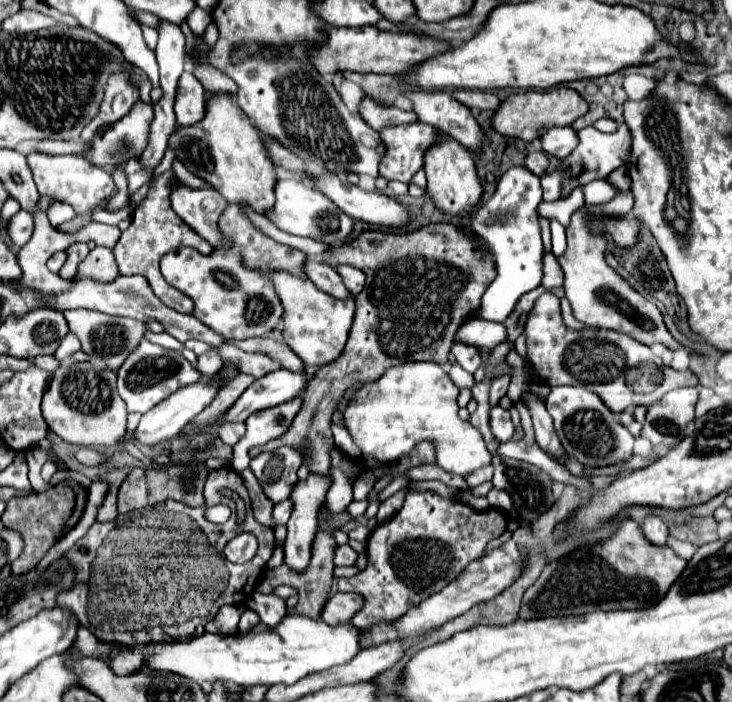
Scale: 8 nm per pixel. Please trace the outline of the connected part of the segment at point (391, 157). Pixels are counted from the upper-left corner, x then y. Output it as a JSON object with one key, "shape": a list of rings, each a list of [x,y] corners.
{"shape":[[[415,122],[415,124],[407,124],[407,126],[391,126],[391,130],[381,132],[381,138],[387,144],[387,154],[379,166],[381,176],[387,180],[411,182],[413,174],[423,166],[425,150],[435,142],[435,128],[425,122]]]}

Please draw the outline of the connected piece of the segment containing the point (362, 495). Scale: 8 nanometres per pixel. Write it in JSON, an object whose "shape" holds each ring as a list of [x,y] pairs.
{"shape":[[[367,471],[362,473],[364,473],[364,477],[360,477],[353,485],[353,497],[356,501],[365,499],[376,483],[376,478],[373,474]]]}

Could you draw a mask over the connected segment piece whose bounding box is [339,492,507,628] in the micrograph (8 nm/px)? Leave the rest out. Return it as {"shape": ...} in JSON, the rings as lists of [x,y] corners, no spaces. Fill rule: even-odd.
{"shape":[[[411,492],[405,496],[405,504],[399,514],[391,520],[379,524],[369,540],[367,540],[367,568],[351,578],[339,578],[339,592],[359,592],[365,596],[363,610],[353,618],[353,624],[359,628],[367,628],[381,620],[397,620],[411,606],[417,606],[431,594],[443,590],[451,580],[459,576],[461,570],[467,568],[469,562],[483,556],[487,542],[499,538],[505,532],[507,516],[501,510],[489,508],[485,512],[477,512],[463,502],[445,500],[433,492]]]}

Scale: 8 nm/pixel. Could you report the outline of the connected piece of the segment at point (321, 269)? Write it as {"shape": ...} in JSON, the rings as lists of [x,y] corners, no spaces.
{"shape":[[[307,260],[305,272],[309,276],[309,280],[323,292],[339,298],[339,300],[347,300],[351,298],[351,292],[345,288],[341,276],[337,274],[335,268],[331,268],[325,262],[317,262],[317,260]]]}

